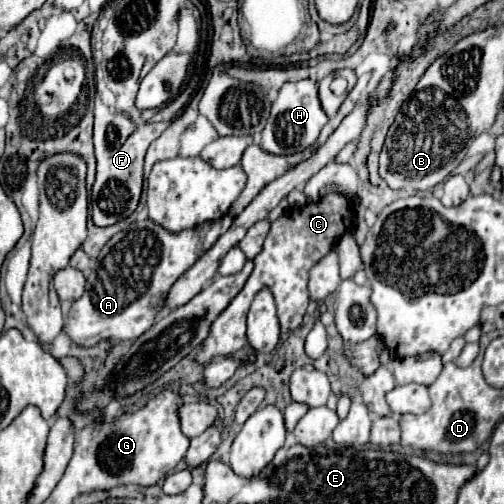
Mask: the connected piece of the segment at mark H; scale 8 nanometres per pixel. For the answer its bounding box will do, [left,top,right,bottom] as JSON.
[260,80,328,156]

